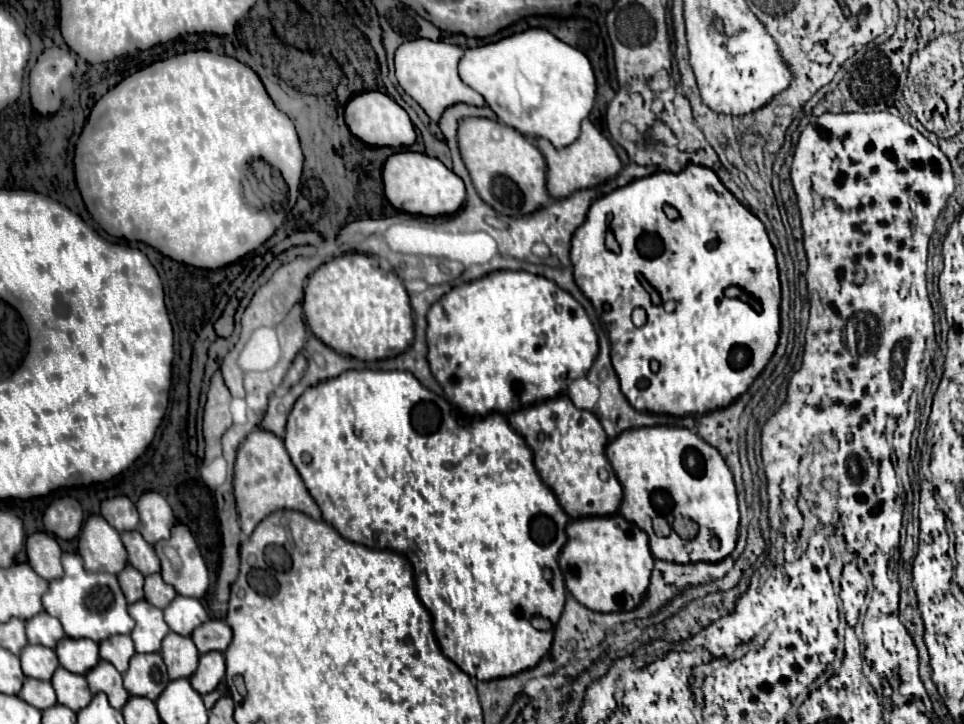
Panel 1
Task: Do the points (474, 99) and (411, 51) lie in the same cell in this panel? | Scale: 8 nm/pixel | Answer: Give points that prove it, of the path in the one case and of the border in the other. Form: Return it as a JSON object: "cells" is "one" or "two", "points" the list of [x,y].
{"cells":"one","points":[[441,82]]}

